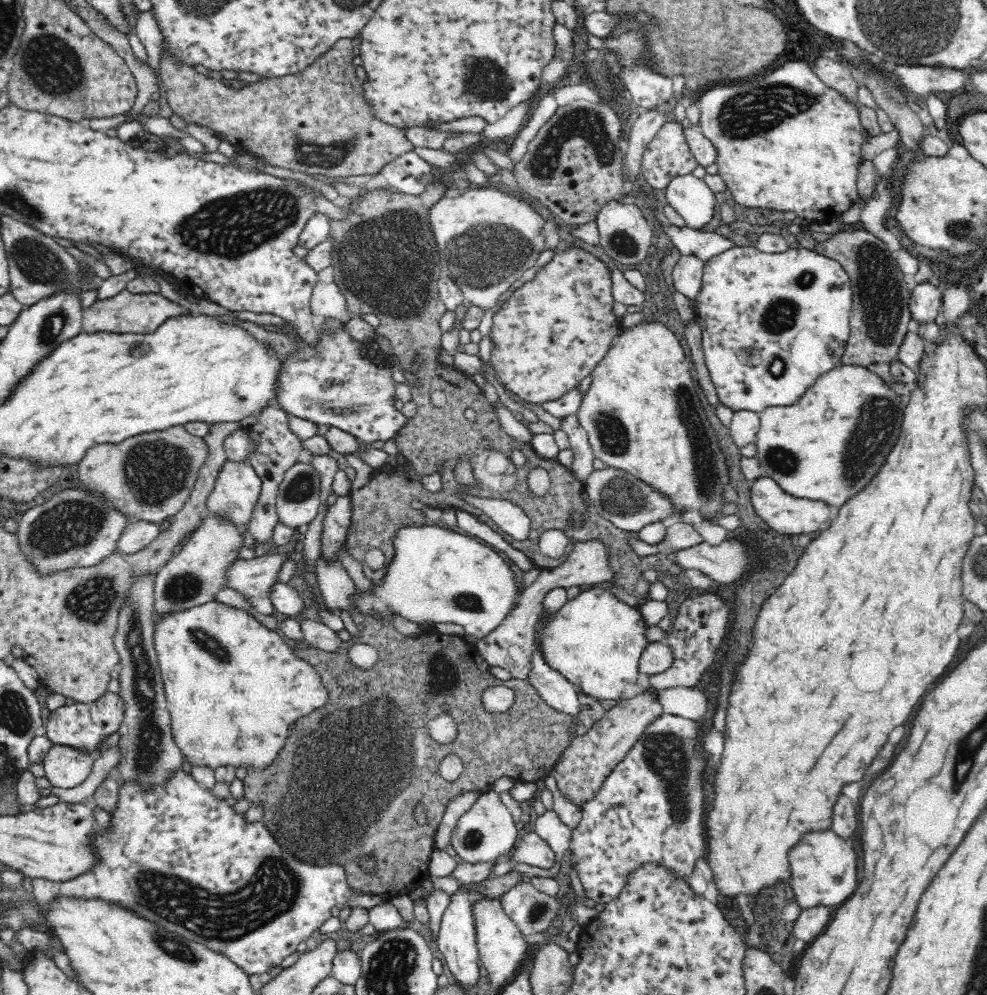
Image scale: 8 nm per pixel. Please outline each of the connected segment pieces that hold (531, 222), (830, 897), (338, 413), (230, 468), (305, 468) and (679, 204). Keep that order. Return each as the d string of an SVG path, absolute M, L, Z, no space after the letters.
M472 187L458 196L440 197L435 203L432 203L425 212L427 225L431 238L436 248L446 246L450 238L464 234L470 226L492 226L492 224L501 224L510 230L516 230L518 234L522 234L532 248L532 254L540 254L544 250L544 223L540 214L534 211L530 204L524 202L516 194L510 191L506 192L499 187Z
M810 829L803 832L802 838L788 850L788 886L792 890L794 902L798 904L800 910L810 910L810 908L836 908L838 904L846 902L852 892L856 890L856 853L850 840L836 836L835 832L828 829Z
M347 332L334 339L324 337L320 348L312 350L302 344L301 353L290 357L280 376L278 407L290 416L311 420L316 425L340 428L352 434L362 444L371 446L375 441L388 441L407 421L394 407L394 381L392 368L386 366L380 356L376 360L366 358L366 345L350 340Z
M226 461L219 473L216 489L208 500L208 512L231 517L238 525L245 527L262 495L262 485L262 478L251 464Z
M296 461L285 473L278 493L280 521L298 528L314 520L321 503L322 473L312 463Z
M692 172L671 178L663 191L664 203L680 214L688 227L702 228L712 218L716 204L714 192Z

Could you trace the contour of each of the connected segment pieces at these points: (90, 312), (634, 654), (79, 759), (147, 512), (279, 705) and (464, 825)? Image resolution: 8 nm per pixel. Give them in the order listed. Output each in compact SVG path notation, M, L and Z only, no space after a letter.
M127 288L119 290L118 294L104 302L94 303L82 311L83 331L92 332L114 332L149 334L154 332L168 318L178 314L184 314L188 310L175 304L160 294L133 294Z
M594 587L581 592L574 600L568 600L564 608L554 614L552 622L548 622L548 626L540 630L540 639L542 639L546 661L570 682L577 685L582 693L586 693L594 700L618 702L626 696L626 692L632 686L636 686L636 678L640 672L640 657L651 643L646 632L648 632L648 626L640 608L618 600L608 590Z
M53 744L39 763L48 785L58 790L72 790L88 778L95 758L73 748Z
M175 427L166 431L140 434L118 444L100 444L92 448L92 452L86 452L74 472L82 474L79 478L87 488L104 493L116 507L128 513L130 518L162 525L180 512L208 458L210 445L203 437L195 436L184 427Z
M212 601L206 604L196 605L192 608L170 609L169 611L153 610L151 614L153 647L157 654L157 661L161 669L161 678L166 689L166 698L170 705L170 715L174 719L174 739L179 744L182 754L188 757L193 766L200 764L208 765L214 768L219 764L230 763L233 766L244 764L263 767L274 760L277 752L282 748L288 736L288 727L296 720L304 719L310 716L312 712L320 711L320 708L326 707L330 700L330 692L326 688L325 682L308 662L296 658L289 650L281 637L272 629L268 629L248 613L230 607L219 601Z
M483 791L478 800L466 814L458 819L456 828L452 832L452 850L462 858L464 863L492 860L504 856L517 839L516 823L502 804L500 796L494 791Z

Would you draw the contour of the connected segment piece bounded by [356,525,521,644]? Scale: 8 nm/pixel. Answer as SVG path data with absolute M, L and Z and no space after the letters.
M434 525L402 528L394 546L396 558L384 584L375 586L372 596L362 593L356 600L360 609L378 609L388 618L395 612L418 624L453 622L464 628L465 638L477 644L518 608L521 593L514 570L484 542Z

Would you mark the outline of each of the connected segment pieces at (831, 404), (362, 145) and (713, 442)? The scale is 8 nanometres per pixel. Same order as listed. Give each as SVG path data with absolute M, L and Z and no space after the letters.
M838 365L832 370L821 374L813 380L808 388L793 402L790 406L785 407L766 407L759 412L761 426L757 433L755 444L757 446L757 457L761 467L764 468L764 476L774 478L780 487L786 492L790 492L792 496L797 496L808 500L824 500L829 505L840 506L848 500L859 488L862 488L876 474L877 468L884 460L884 452L888 452L888 448L892 448L892 440L896 440L898 432L900 432L900 420L902 420L902 412L904 412L904 404L900 402L900 397L894 393L888 380L884 380L874 371L858 365Z
M340 39L330 52L326 52L314 64L310 64L301 73L283 78L264 78L258 84L249 84L238 90L226 82L220 82L189 68L177 70L167 60L161 58L160 73L166 106L185 126L208 128L228 140L234 147L253 154L264 155L274 166L302 171L309 175L348 177L352 175L376 174L380 166L392 160L394 156L411 150L411 144L404 138L403 132L386 127L380 120L372 118L365 110L360 95L360 79L356 77L356 66L352 64L351 39Z
M660 323L620 331L606 357L591 374L592 384L584 394L578 418L587 433L593 458L606 464L607 468L628 474L651 492L659 494L671 504L671 514L682 524L696 526L692 514L696 514L700 522L708 523L723 516L728 506L724 490L734 482L728 475L728 460L720 449L718 436L713 432L708 414L698 398L691 378L691 366L686 362L685 352L674 334Z

